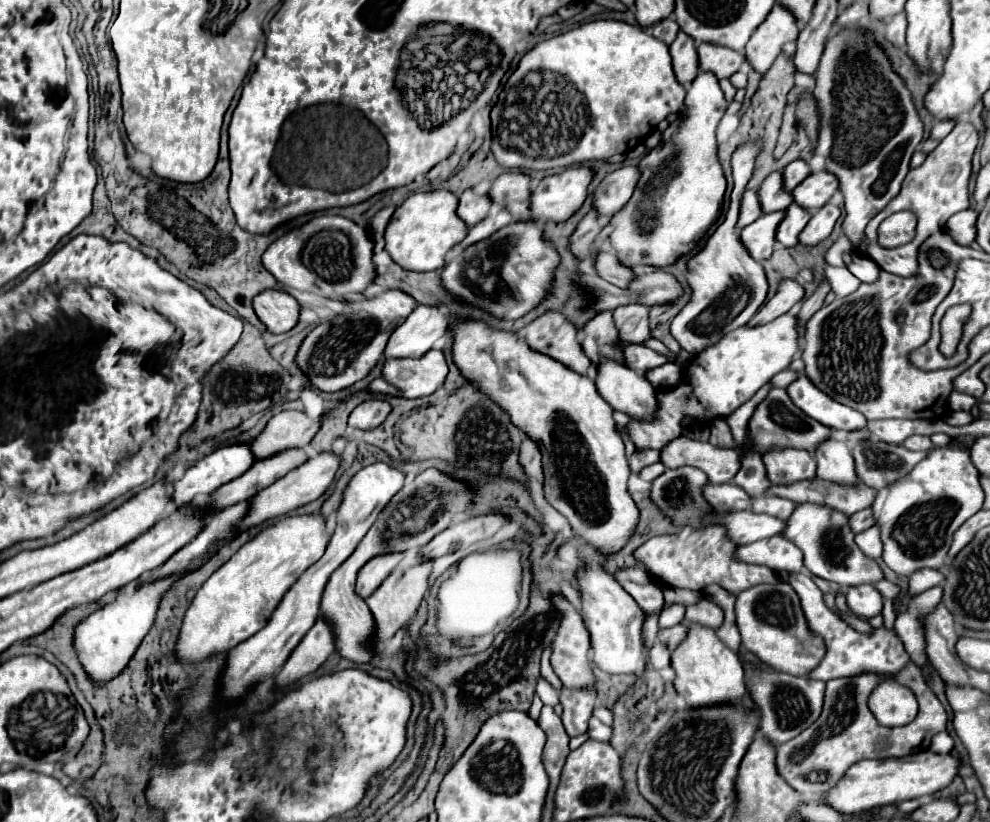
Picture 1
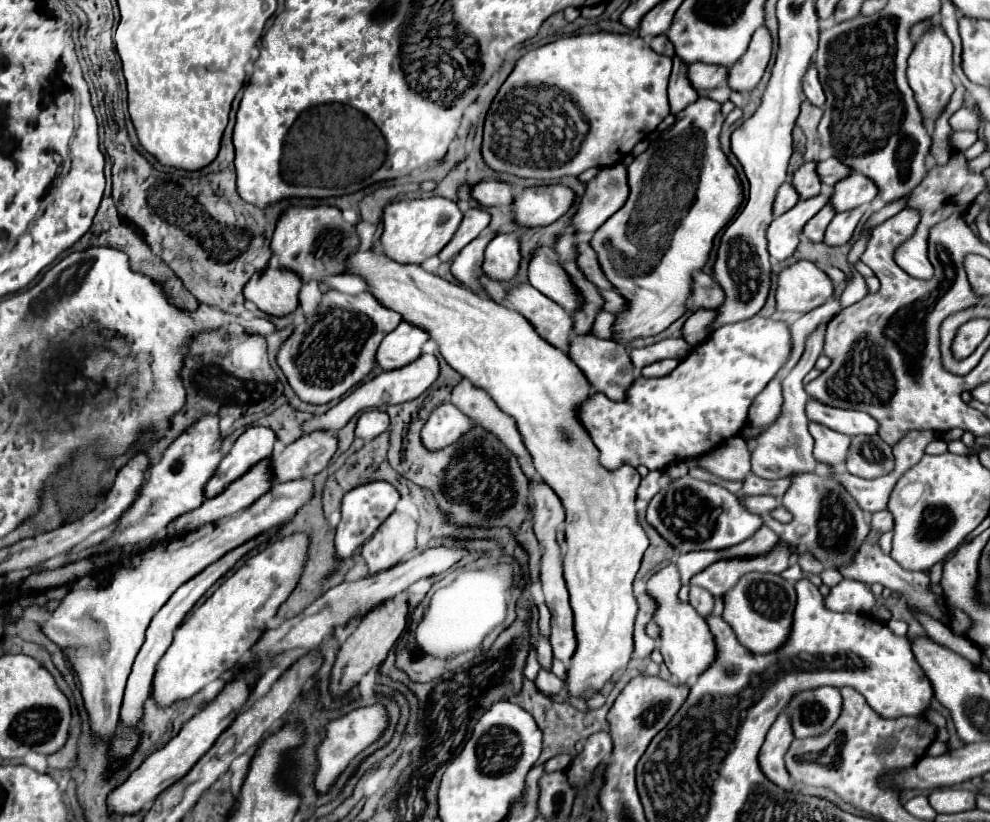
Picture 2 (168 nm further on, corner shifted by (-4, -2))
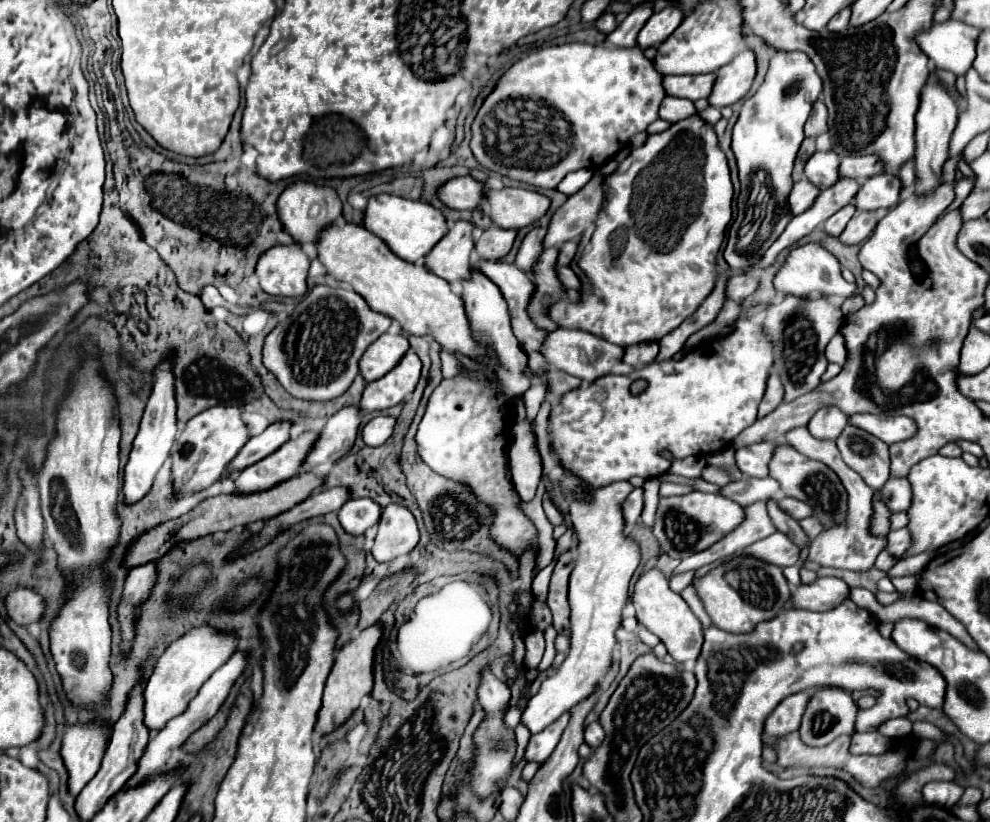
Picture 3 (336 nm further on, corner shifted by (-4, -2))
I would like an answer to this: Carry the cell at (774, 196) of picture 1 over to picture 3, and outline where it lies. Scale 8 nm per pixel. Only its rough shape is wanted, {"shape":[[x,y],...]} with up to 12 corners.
{"shape":[[814,152],[804,176],[820,190],[838,182],[840,156]]}

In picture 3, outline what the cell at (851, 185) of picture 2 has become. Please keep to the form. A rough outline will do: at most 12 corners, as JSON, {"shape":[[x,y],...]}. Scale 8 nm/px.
{"shape":[[892,174],[868,178],[856,192],[856,210],[896,206],[900,178]]}

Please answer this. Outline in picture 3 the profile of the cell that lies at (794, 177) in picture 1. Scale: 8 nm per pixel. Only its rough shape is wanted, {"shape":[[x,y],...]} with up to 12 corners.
{"shape":[[874,156],[842,158],[840,178],[864,182],[882,172]]}

